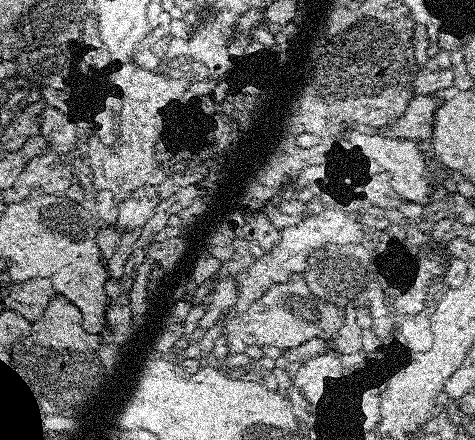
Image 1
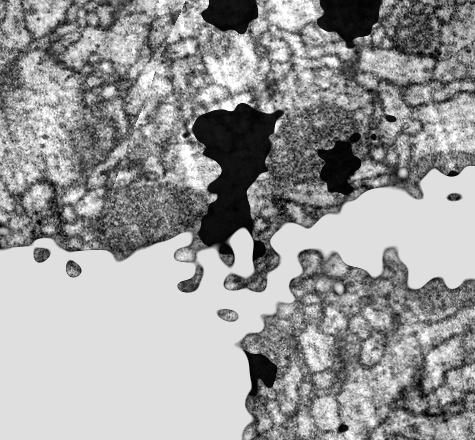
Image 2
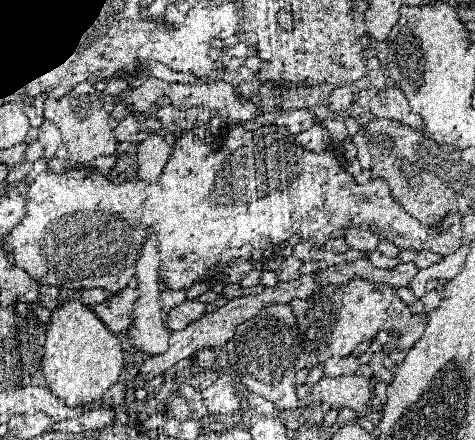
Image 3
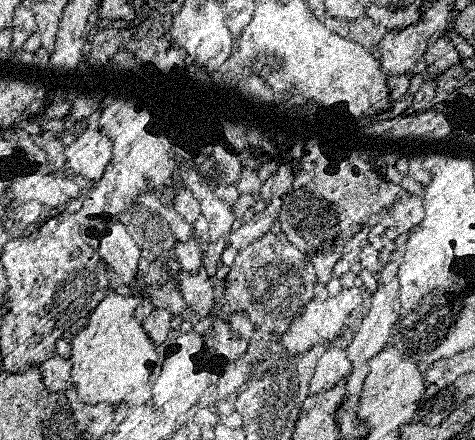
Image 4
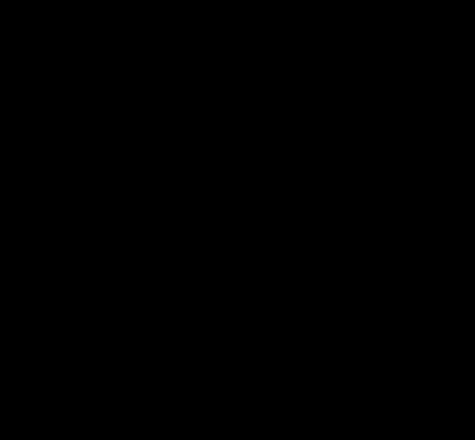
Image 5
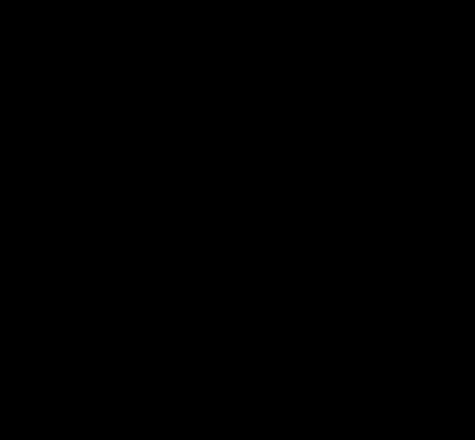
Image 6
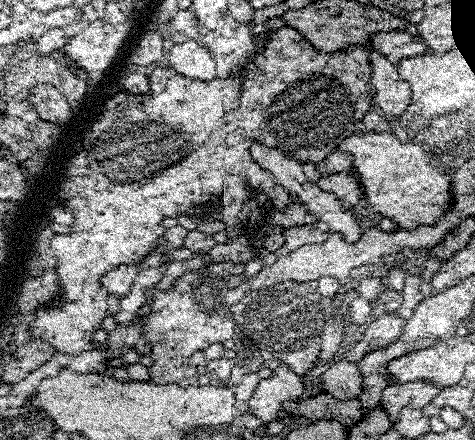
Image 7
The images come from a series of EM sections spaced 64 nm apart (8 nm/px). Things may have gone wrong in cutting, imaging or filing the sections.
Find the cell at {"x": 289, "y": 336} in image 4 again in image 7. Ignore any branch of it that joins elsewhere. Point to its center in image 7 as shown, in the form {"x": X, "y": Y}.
{"x": 283, "y": 386}

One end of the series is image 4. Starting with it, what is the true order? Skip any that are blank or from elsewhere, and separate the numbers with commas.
4, 7, 3, 2, 1

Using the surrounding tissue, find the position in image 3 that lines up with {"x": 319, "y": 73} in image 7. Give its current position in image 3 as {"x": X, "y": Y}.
{"x": 49, "y": 229}

